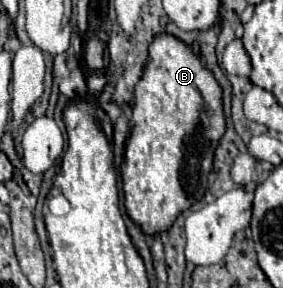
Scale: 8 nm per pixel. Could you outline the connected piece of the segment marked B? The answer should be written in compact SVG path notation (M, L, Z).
M155 35L149 45L149 61L135 85L129 127L131 135L121 167L125 209L151 237L167 231L183 209L203 197L215 149L225 133L219 83L203 65L201 55L175 35Z

